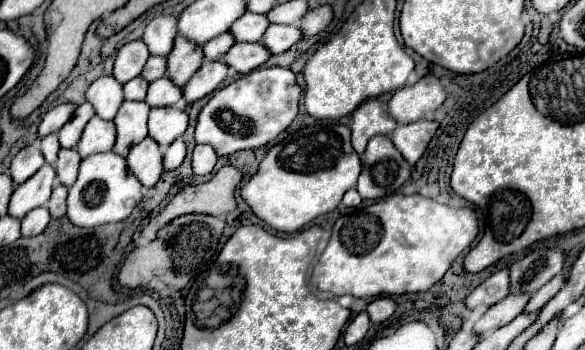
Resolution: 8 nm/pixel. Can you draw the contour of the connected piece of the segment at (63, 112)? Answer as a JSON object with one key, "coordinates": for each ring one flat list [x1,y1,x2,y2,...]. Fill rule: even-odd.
{"coordinates":[[73,103,57,105,55,109,47,111,45,117,43,117,43,121,39,123,39,131,37,131,39,139,41,139,41,137,47,137,47,135,51,135,51,133,57,133,57,131,69,121,69,117,73,115,73,111,75,111,75,105,73,105]]}

